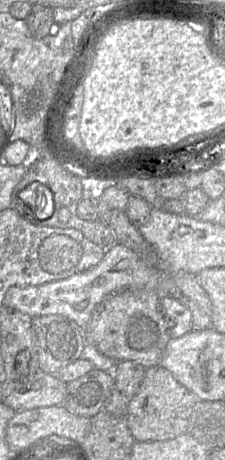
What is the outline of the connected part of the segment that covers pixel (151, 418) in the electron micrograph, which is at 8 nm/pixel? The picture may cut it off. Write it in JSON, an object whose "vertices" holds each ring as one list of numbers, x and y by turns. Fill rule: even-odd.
{"vertices":[[161,365,146,369,144,379,135,396,128,400,127,424,136,442,174,439,187,432,195,404,200,400,181,385,173,374]]}

